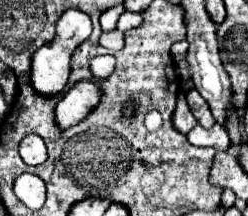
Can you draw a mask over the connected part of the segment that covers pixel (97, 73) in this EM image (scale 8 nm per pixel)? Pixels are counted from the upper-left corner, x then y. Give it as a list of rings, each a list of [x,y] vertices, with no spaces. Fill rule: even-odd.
[[[97,55],[97,57],[91,57],[89,69],[91,69],[91,73],[93,73],[95,79],[103,81],[103,79],[107,79],[115,71],[115,57],[113,55]]]

